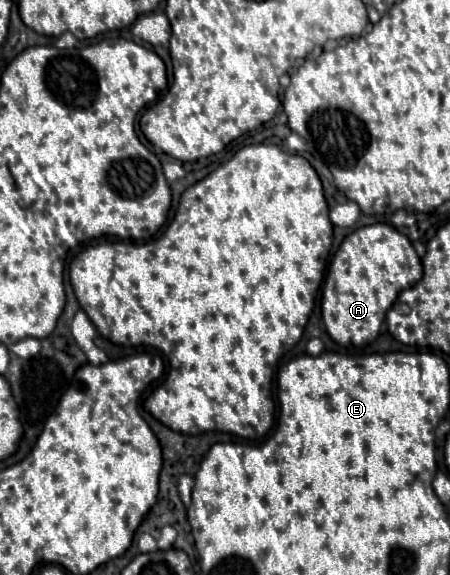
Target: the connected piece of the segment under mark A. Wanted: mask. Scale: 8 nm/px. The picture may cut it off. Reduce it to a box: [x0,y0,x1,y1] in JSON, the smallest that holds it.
[321,224,423,348]

